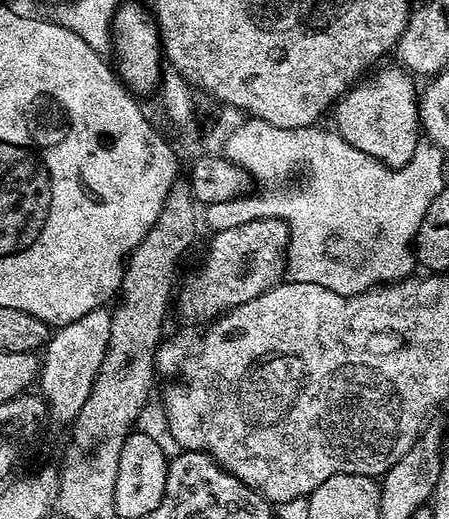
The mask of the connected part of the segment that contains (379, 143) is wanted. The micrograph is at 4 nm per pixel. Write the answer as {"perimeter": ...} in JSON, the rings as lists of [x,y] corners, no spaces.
{"perimeter":[[[399,66],[384,68],[381,72],[375,72],[373,71],[367,78],[361,79],[336,101],[334,105],[334,113],[336,112],[334,128],[346,143],[362,150],[362,154],[370,154],[370,158],[382,162],[387,168],[401,168],[406,166],[406,162],[410,162],[410,158],[414,156],[416,145],[422,140],[418,84],[416,88],[415,82],[417,83],[417,81]]]}

